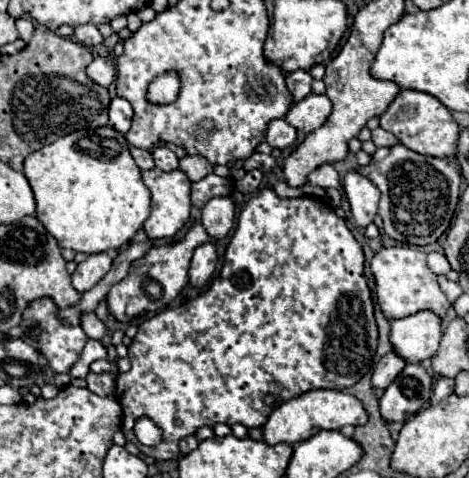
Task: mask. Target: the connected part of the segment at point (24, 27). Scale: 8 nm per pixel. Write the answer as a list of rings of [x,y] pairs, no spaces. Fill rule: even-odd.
[[[17,19],[17,31],[19,31],[21,39],[23,39],[25,43],[29,43],[35,29],[33,29],[33,23],[31,23],[29,19]]]

